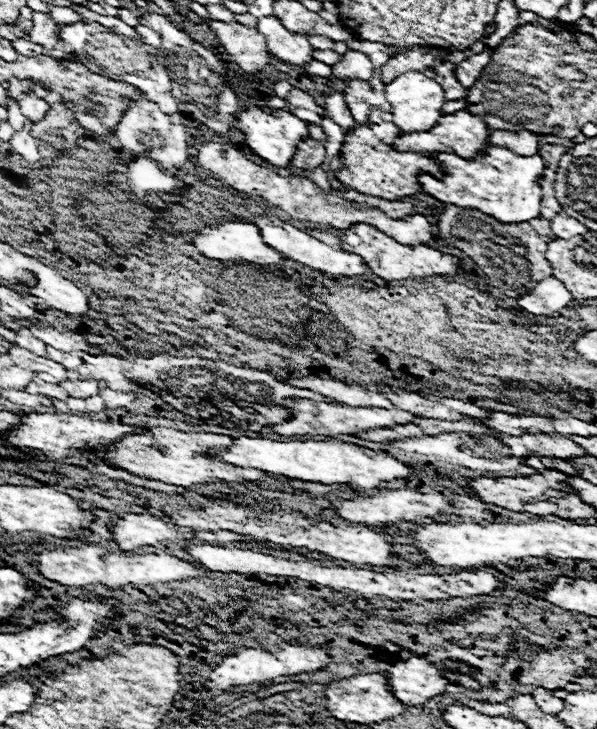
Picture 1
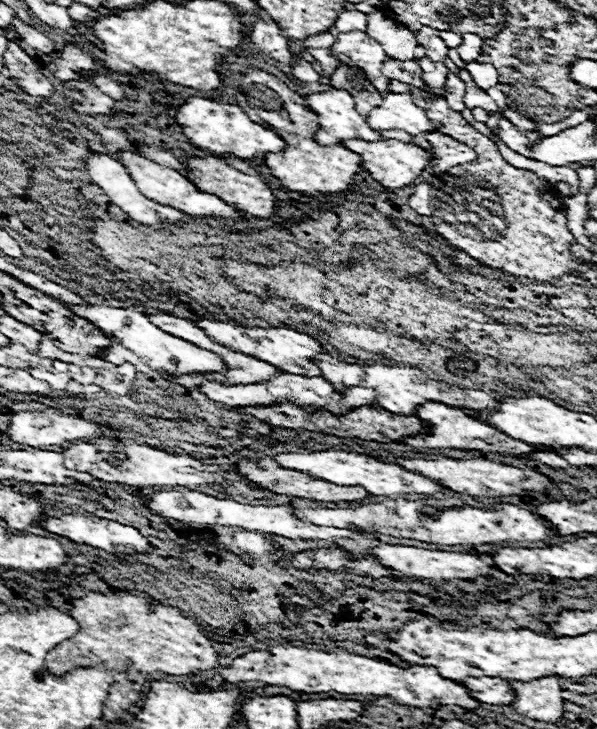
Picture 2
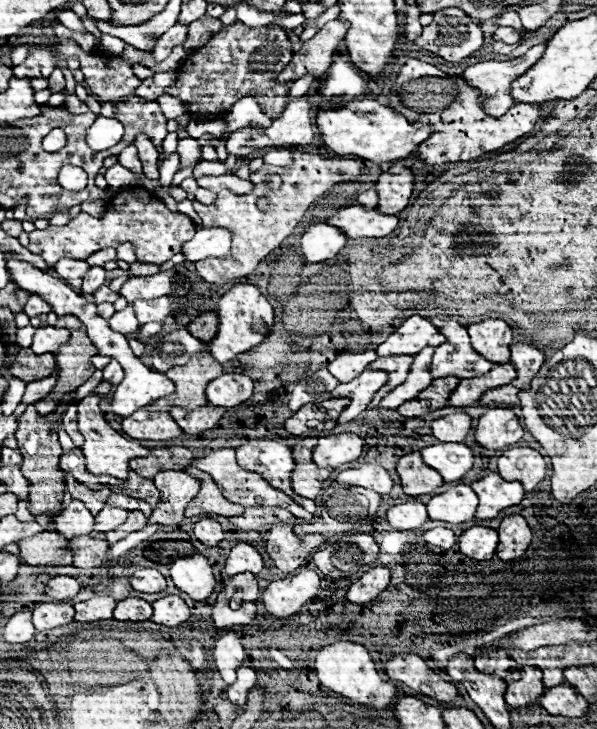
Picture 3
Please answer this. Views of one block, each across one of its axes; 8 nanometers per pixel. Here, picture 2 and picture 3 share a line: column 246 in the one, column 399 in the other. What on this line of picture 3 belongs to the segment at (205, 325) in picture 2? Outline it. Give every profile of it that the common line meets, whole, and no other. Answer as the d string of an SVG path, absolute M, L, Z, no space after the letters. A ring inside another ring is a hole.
M410 316L394 334L388 336L386 342L382 342L376 352L380 358L384 356L398 356L398 354L406 354L406 356L414 356L418 350L426 348L426 346L438 346L442 344L446 338L438 332L438 328L420 316Z

